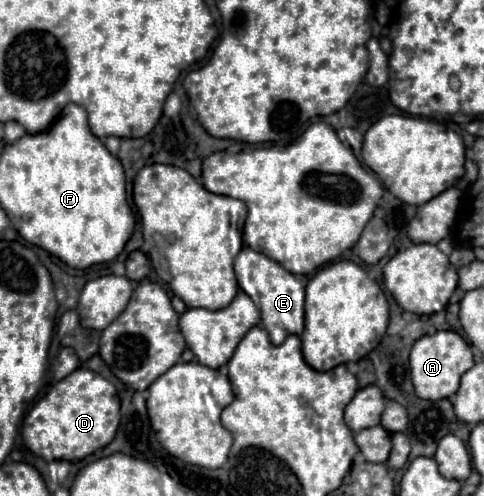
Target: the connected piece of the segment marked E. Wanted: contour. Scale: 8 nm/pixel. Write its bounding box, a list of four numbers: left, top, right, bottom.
[234,246,304,344]

